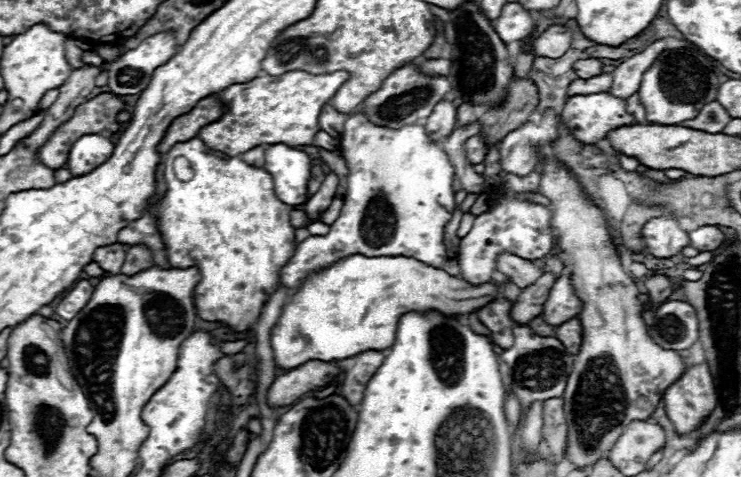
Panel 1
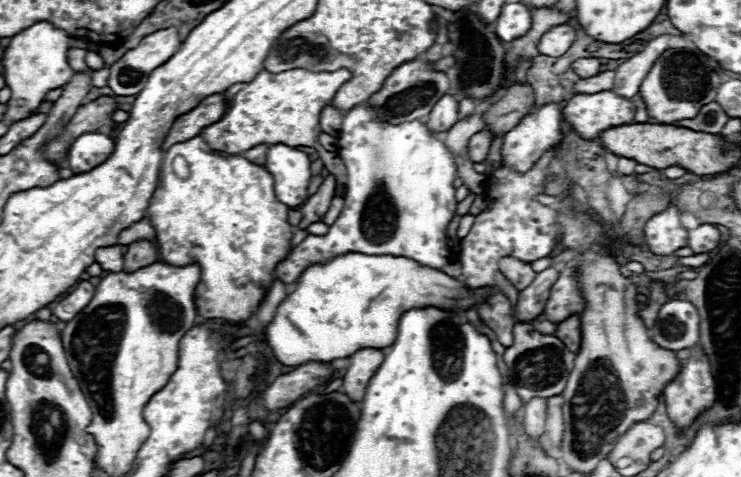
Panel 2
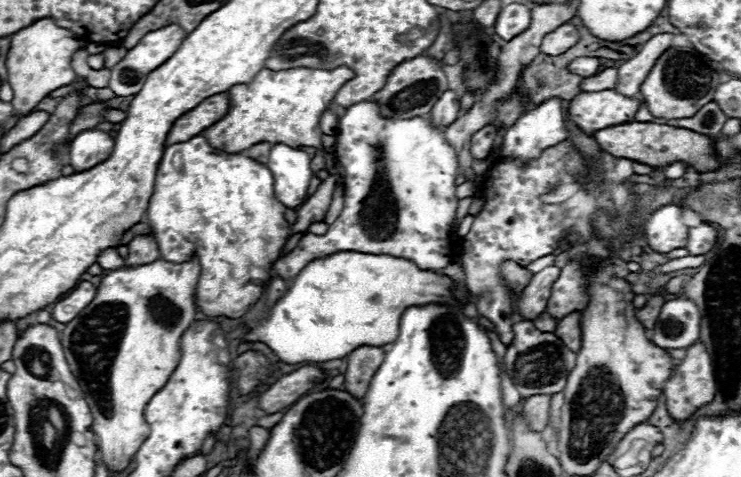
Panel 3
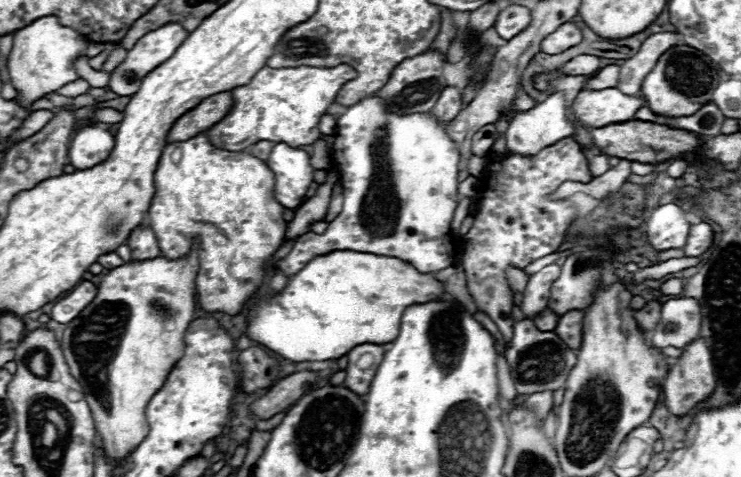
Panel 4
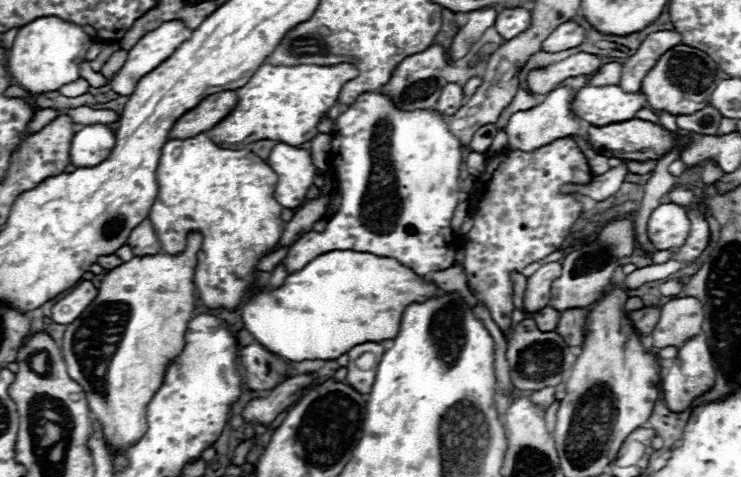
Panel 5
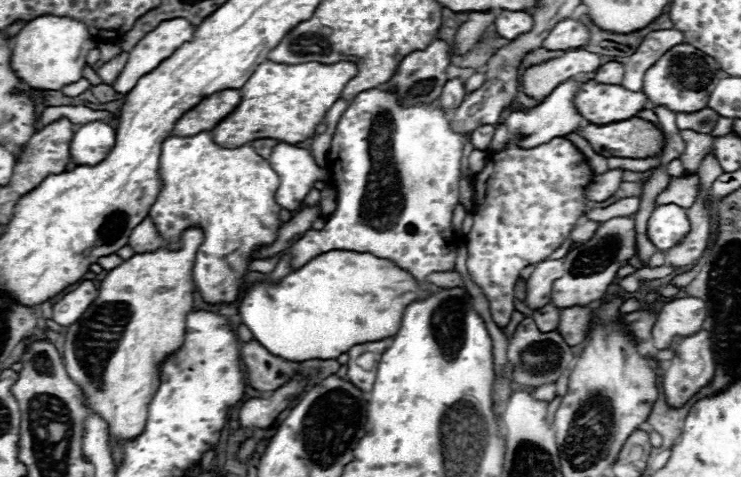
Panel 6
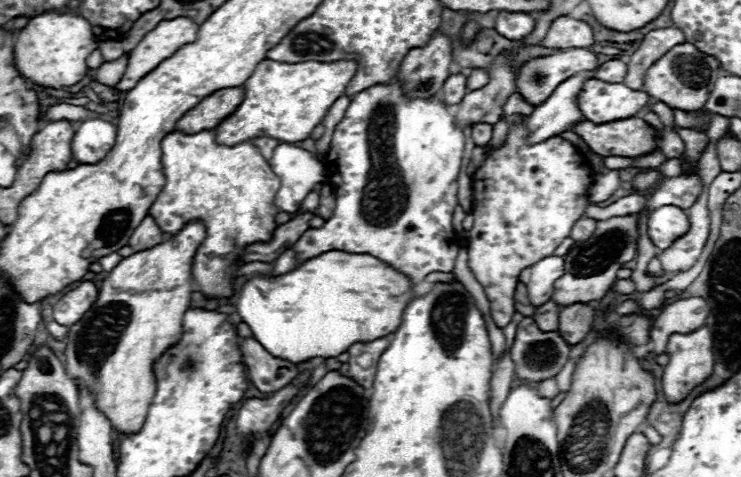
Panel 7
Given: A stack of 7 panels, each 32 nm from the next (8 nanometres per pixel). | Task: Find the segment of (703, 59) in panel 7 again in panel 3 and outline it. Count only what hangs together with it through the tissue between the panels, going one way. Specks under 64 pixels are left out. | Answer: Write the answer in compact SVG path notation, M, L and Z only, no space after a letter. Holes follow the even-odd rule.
M668 48L648 72L640 94L654 118L676 120L694 116L704 104L714 100L714 92L720 84L720 68L708 56L696 48Z

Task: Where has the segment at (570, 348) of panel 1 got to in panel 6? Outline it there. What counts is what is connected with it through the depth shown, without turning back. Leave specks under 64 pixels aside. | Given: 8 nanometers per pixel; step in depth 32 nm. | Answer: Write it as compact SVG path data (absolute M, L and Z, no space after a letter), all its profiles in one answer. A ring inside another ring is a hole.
M588 306L564 308L560 312L560 322L556 332L560 332L560 336L566 340L568 346L578 346L586 338L590 316L592 316L592 310Z

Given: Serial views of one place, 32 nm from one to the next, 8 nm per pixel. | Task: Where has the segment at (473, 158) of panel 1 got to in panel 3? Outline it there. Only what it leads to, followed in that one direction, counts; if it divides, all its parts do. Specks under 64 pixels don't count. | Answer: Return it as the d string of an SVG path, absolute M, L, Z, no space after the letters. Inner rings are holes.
M484 126L480 132L476 132L470 140L470 154L476 160L484 160L490 154L492 142L496 138L496 130L494 126Z

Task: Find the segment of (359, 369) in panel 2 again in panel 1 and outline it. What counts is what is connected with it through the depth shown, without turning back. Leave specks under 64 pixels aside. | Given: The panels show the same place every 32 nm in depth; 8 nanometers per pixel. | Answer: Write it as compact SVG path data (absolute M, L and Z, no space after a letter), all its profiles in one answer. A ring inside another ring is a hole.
M368 350L368 352L356 354L354 360L356 360L356 364L346 372L344 382L342 382L342 396L352 406L356 406L362 400L366 382L376 374L376 368L380 368L384 356L382 356L382 352Z

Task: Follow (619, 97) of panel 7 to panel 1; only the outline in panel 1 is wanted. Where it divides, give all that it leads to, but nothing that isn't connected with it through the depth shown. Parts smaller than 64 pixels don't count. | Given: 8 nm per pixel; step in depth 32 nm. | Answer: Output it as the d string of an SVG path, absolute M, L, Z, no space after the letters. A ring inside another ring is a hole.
M606 92L600 94L588 94L588 96L572 96L566 100L562 110L562 122L570 128L572 136L584 144L598 144L606 140L608 132L622 128L624 124L634 124L634 116L626 112L626 102L620 98L614 98Z

